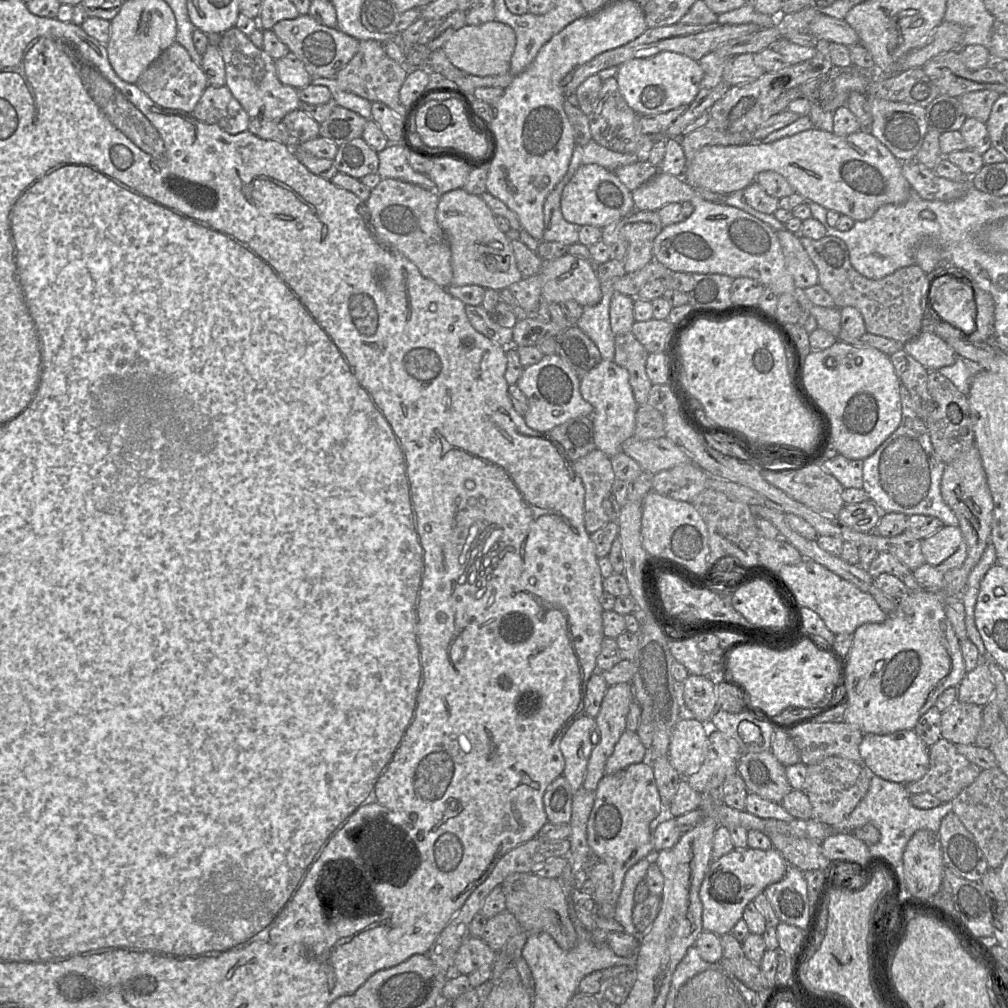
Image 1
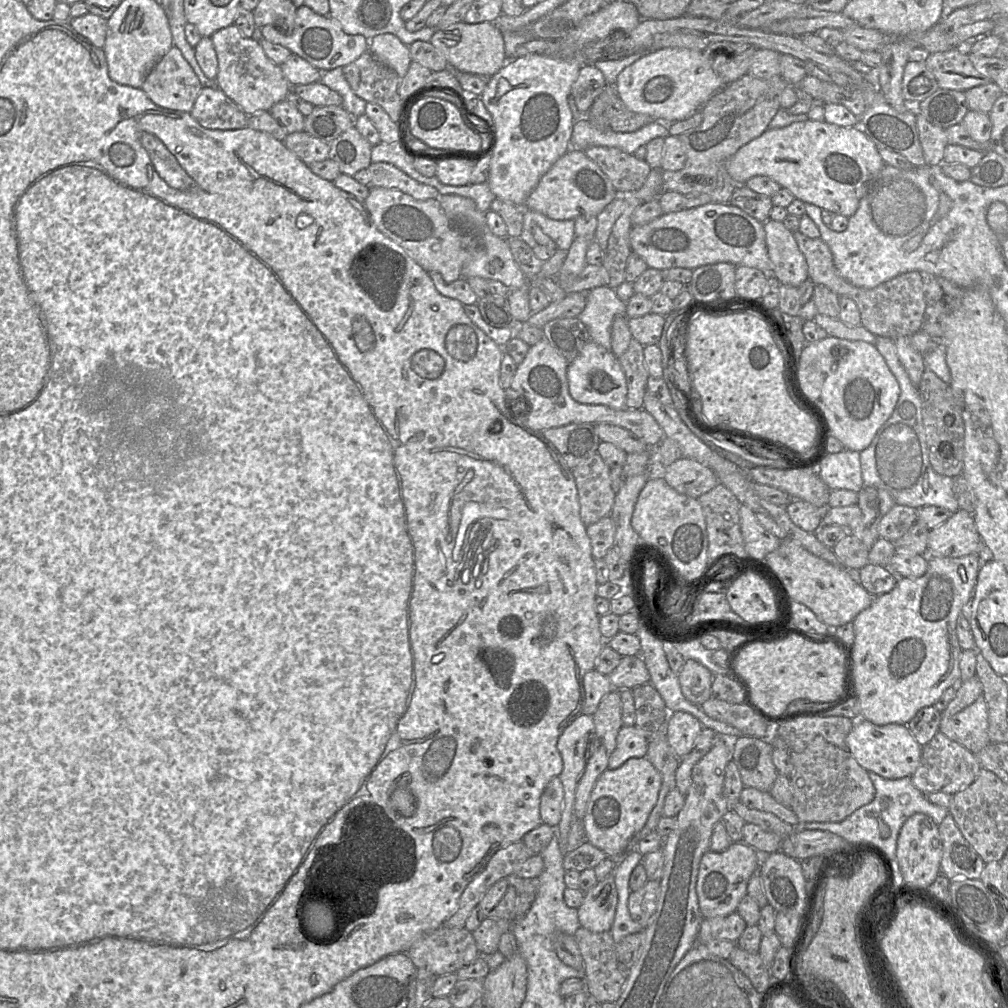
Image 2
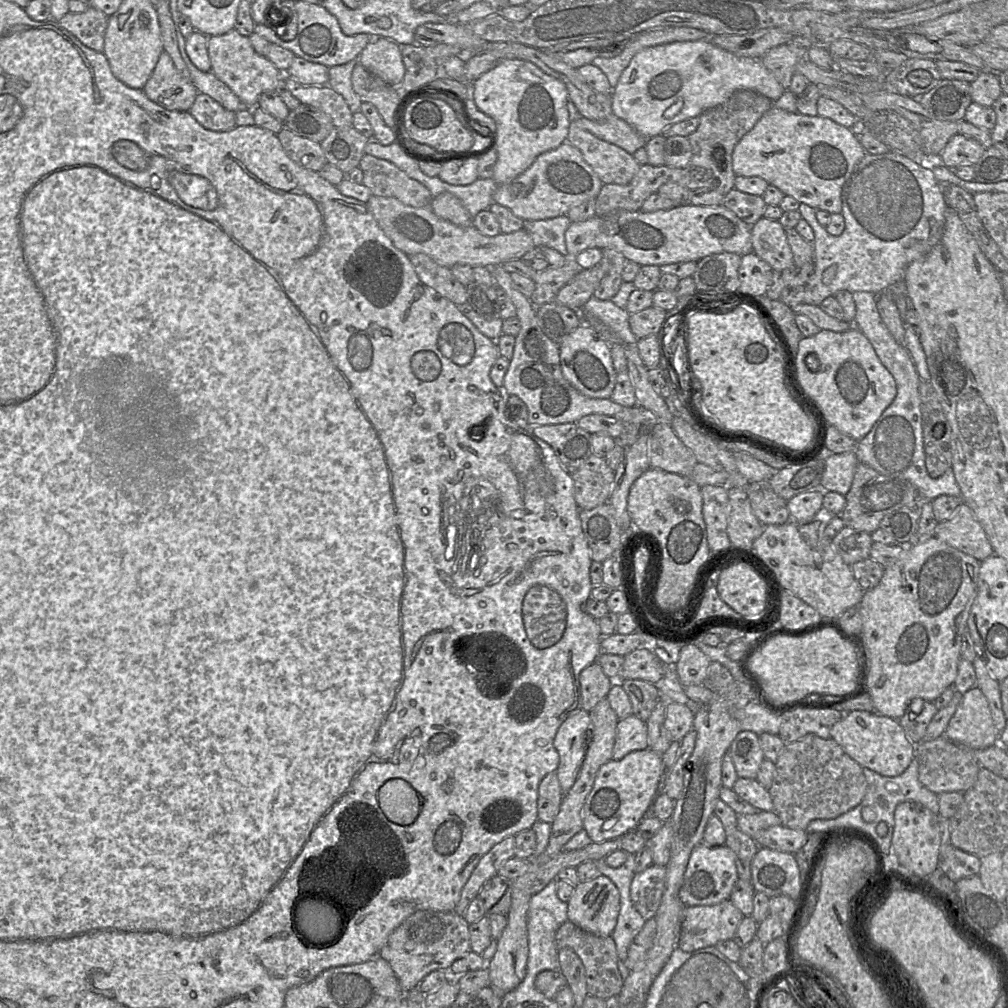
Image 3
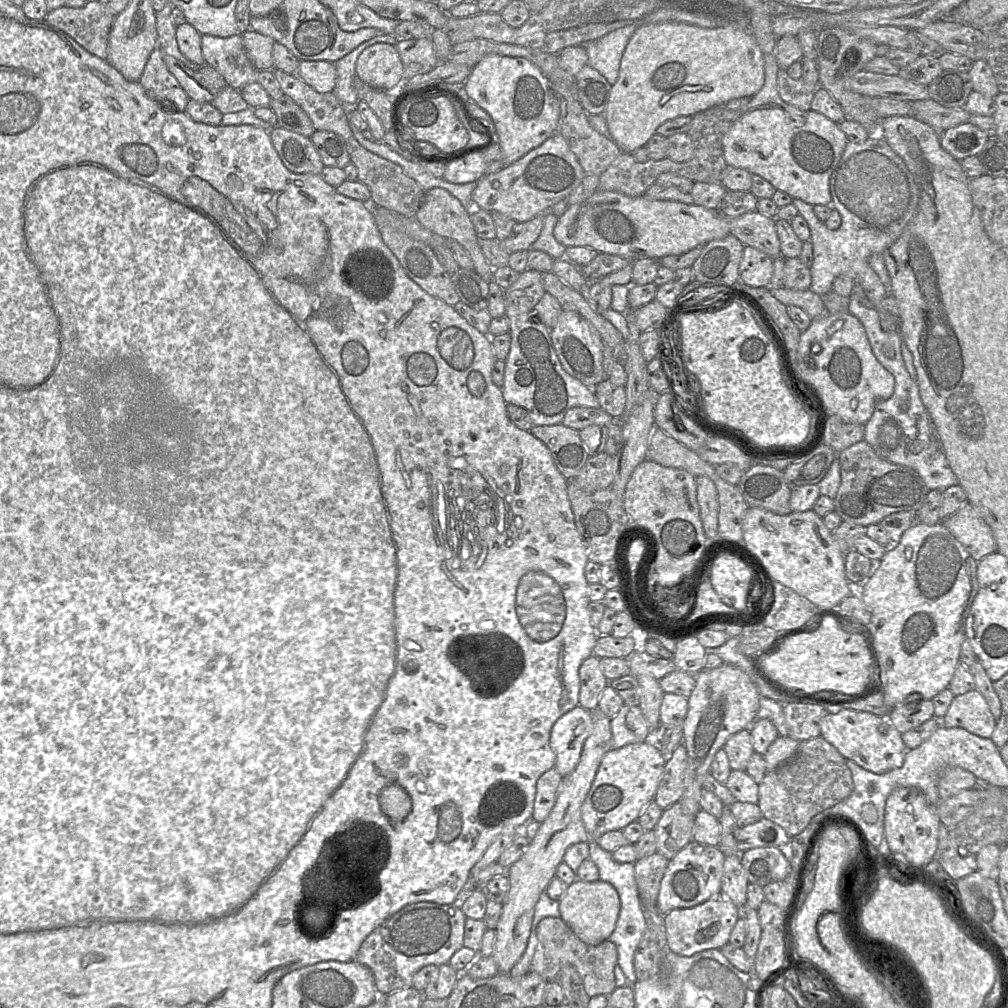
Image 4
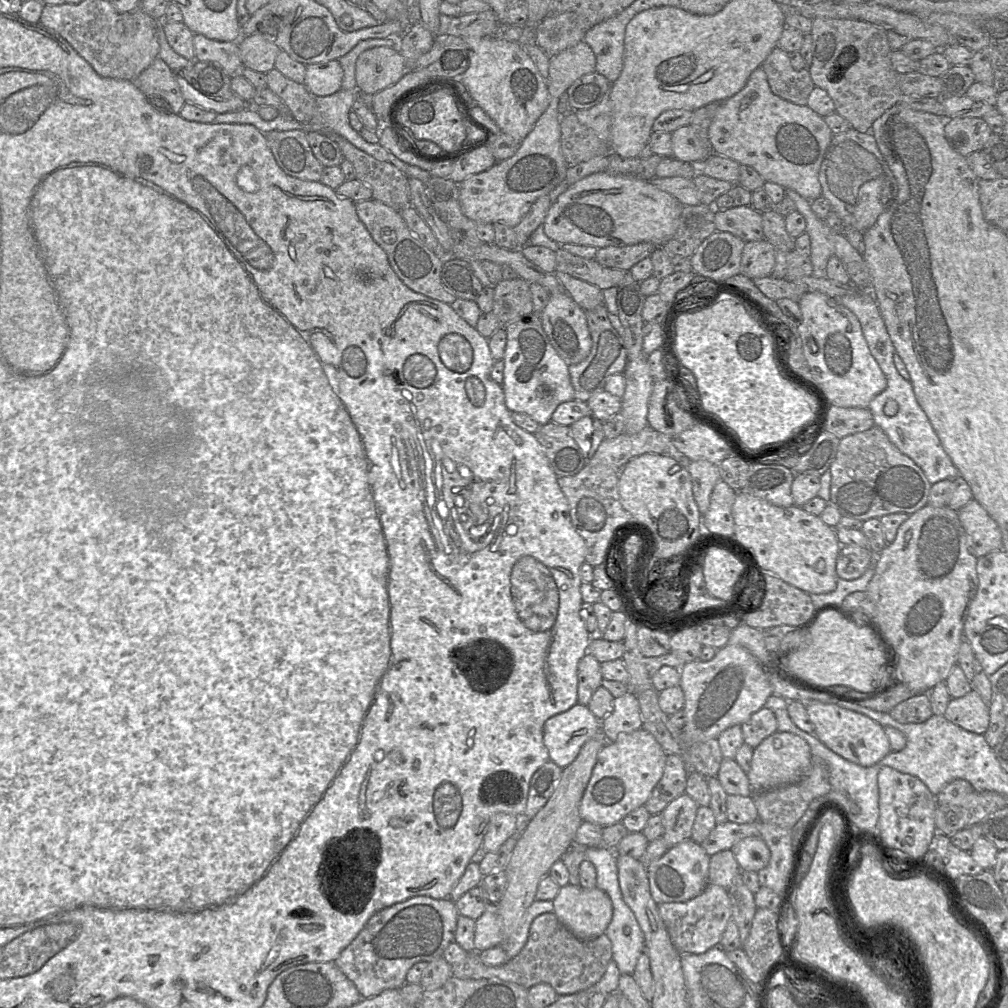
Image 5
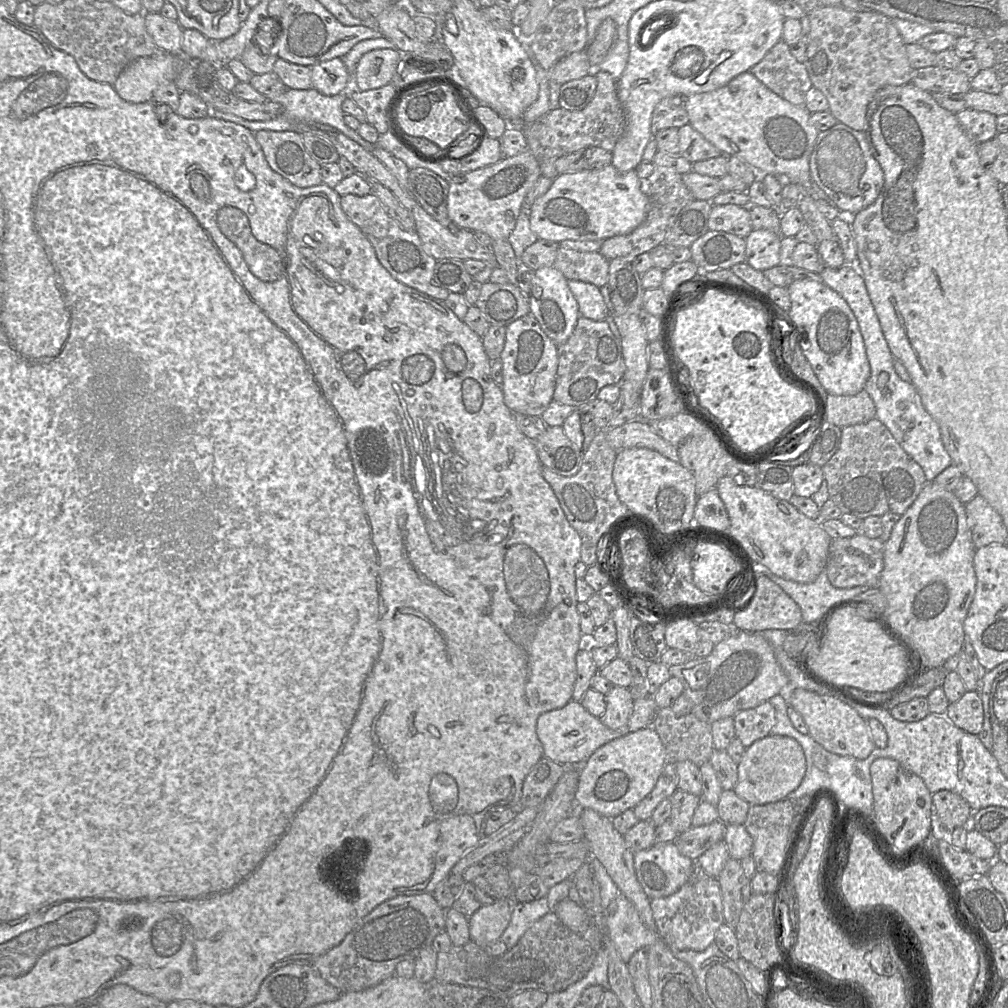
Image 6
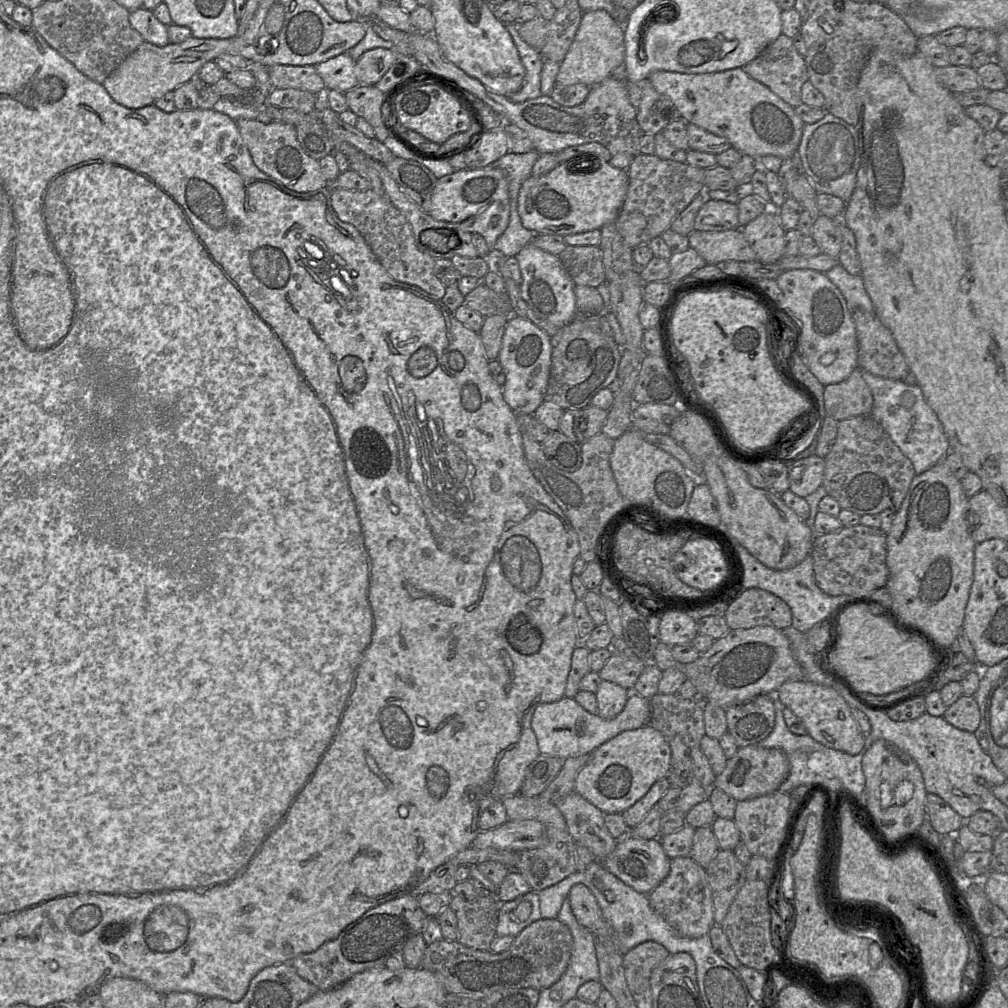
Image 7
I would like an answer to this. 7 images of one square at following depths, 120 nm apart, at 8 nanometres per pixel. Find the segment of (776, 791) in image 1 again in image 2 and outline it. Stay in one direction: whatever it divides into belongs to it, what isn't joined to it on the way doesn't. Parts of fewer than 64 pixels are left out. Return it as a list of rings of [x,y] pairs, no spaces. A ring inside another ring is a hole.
[[[741,735],[731,741],[731,758],[744,787],[769,792],[778,772],[772,762],[773,746],[767,739]]]

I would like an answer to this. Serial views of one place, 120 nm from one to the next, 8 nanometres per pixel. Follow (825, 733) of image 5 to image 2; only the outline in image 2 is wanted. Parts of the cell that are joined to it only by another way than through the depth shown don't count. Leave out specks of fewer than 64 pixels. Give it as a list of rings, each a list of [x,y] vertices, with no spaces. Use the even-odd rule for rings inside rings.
[[[858,719],[845,742],[848,752],[861,767],[885,779],[912,777],[920,764],[922,746],[904,724],[893,723],[880,726]]]

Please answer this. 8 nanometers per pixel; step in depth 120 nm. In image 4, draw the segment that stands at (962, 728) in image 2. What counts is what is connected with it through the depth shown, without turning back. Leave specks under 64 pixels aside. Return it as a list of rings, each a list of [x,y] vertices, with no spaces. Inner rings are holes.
[[[972,689],[953,698],[943,717],[943,726],[960,727],[977,736],[991,738],[996,721],[984,696]]]

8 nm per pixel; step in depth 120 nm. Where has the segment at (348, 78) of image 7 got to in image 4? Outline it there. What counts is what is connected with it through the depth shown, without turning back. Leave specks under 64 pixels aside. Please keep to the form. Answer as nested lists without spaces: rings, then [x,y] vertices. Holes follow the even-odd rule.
[[[300,60],[296,75],[319,93],[334,92],[337,71],[330,61]]]

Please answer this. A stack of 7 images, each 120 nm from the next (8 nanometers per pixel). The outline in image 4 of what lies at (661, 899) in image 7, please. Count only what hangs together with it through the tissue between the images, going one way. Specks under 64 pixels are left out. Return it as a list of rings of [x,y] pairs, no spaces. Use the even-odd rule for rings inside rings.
[[[722,892],[689,908],[673,909],[663,916],[668,950],[681,956],[692,956],[708,949],[721,949],[729,942],[730,933],[741,917],[741,909]]]

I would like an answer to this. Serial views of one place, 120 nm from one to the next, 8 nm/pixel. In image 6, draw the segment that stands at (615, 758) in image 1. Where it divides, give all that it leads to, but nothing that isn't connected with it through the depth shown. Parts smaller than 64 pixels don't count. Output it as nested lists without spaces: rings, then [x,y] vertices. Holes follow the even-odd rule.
[[[614,686],[605,695],[606,709],[599,720],[612,730],[625,727],[633,712],[633,702],[629,688]]]

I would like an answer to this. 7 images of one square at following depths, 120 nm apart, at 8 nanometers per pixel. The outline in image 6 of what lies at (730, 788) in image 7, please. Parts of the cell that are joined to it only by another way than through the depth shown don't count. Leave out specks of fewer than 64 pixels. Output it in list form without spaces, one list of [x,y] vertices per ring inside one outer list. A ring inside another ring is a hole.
[[[768,735],[746,748],[738,763],[738,779],[733,791],[750,805],[764,805],[786,799],[802,782],[806,758],[801,745],[789,736]]]

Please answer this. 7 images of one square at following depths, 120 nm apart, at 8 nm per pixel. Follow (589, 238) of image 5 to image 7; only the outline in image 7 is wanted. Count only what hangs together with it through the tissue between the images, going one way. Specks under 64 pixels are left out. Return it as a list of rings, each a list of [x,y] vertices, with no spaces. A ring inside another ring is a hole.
[[[603,159],[592,173],[573,173],[567,163],[559,163],[546,175],[531,175],[522,183],[517,201],[518,213],[524,228],[536,234],[567,236],[600,230],[617,220],[628,186],[628,171],[617,169]]]

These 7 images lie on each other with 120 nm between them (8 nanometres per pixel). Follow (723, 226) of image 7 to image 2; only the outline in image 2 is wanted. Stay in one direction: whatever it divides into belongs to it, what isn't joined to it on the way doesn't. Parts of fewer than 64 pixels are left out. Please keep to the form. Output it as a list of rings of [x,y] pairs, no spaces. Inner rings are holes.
[[[771,219],[765,221],[763,227],[773,276],[781,284],[799,287],[808,279],[808,268],[793,233],[782,222]]]

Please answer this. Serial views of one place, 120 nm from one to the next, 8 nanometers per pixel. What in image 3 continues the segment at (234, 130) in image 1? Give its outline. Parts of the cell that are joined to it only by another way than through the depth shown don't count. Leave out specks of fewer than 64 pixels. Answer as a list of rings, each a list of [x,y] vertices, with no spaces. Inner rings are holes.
[[[198,93],[189,113],[212,131],[230,131],[236,127],[235,113],[203,93]]]

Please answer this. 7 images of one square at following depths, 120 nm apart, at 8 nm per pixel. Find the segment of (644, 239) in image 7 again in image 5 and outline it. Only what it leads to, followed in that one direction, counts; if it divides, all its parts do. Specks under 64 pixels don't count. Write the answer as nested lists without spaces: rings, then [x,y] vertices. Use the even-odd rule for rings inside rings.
[[[650,242],[626,246],[607,246],[599,248],[594,259],[602,266],[629,271],[639,261],[649,257],[656,247]]]

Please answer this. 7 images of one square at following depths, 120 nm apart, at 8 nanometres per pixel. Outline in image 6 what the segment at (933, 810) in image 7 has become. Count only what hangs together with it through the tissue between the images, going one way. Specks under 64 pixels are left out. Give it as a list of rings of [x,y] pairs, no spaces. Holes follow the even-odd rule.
[[[939,790],[932,794],[933,810],[941,823],[948,829],[969,825],[973,810],[959,794],[949,790]]]

